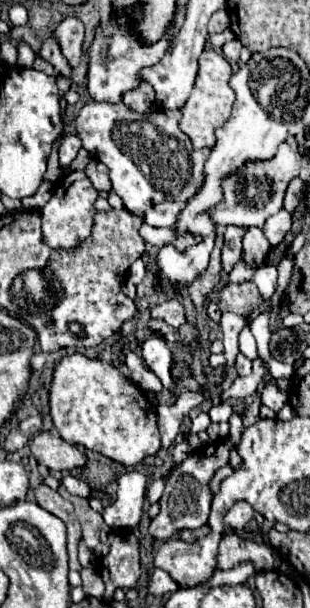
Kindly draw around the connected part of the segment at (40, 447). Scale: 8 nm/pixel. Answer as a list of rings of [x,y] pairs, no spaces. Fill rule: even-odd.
[[[41,431],[41,435],[33,437],[31,453],[35,455],[37,463],[45,465],[51,471],[71,471],[75,467],[83,467],[87,461],[81,447],[71,445],[59,435],[51,435],[47,431]]]

